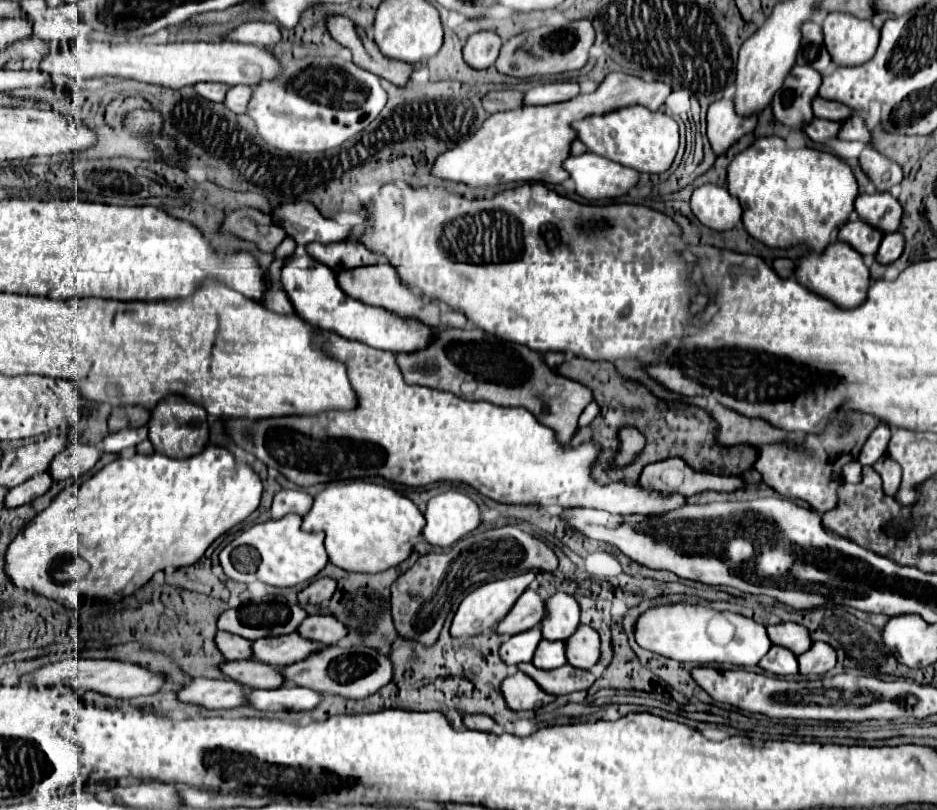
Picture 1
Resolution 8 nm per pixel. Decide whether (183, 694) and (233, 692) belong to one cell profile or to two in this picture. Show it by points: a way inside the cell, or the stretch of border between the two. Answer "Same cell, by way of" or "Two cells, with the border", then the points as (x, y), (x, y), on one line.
Same cell, by way of (223, 686), (234, 689)

